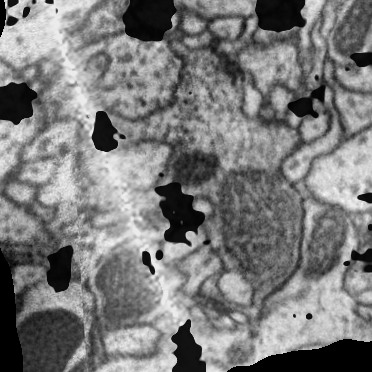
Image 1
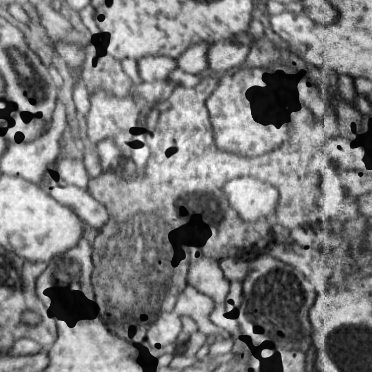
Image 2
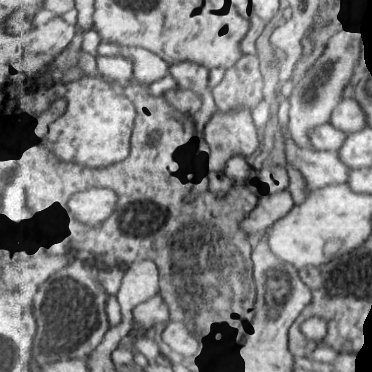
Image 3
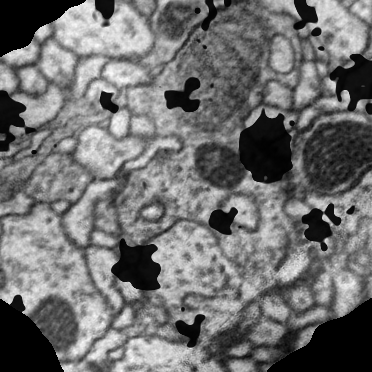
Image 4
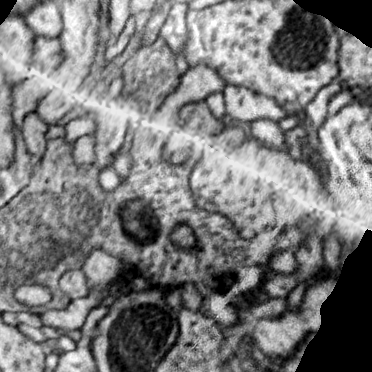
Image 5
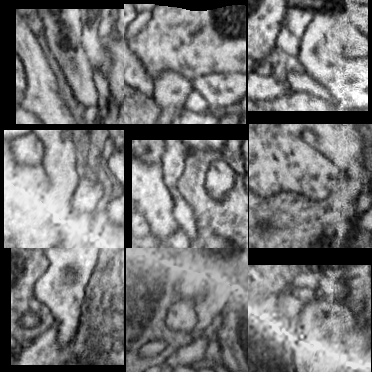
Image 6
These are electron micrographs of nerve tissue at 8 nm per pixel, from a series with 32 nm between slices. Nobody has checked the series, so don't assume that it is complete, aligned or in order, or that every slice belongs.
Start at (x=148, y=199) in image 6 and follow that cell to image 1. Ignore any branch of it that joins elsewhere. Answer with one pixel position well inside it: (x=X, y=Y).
(x=278, y=64)

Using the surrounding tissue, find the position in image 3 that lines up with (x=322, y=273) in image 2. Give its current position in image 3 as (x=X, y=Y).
(x=22, y=282)

